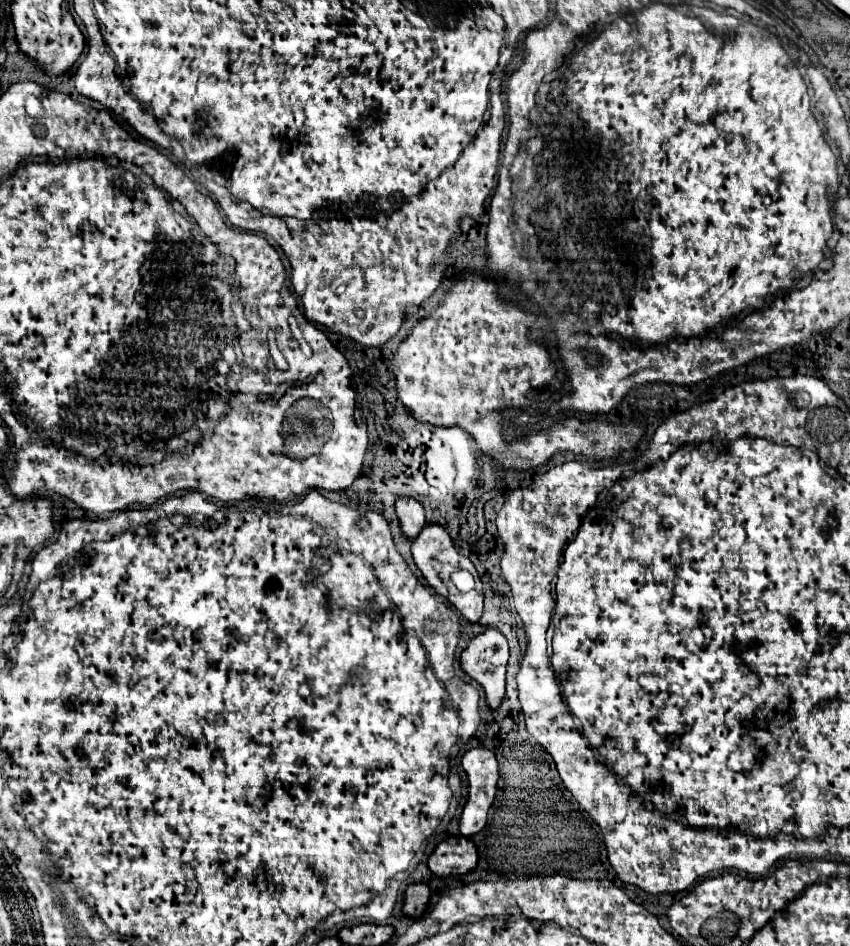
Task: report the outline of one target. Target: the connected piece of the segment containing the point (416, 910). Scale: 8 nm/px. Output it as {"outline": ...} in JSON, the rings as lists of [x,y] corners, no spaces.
{"outline":[[[422,882],[410,884],[404,892],[404,904],[402,904],[404,916],[410,916],[410,918],[424,916],[428,908],[428,900],[430,900],[430,888],[426,884]]]}

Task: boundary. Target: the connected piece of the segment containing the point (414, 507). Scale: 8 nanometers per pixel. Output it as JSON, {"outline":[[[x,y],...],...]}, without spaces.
{"outline":[[[400,498],[396,502],[396,516],[400,522],[402,534],[410,540],[416,538],[416,534],[420,534],[420,530],[426,526],[424,506],[414,498]]]}

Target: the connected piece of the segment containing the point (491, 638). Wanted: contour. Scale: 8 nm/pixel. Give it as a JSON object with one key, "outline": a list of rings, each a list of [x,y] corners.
{"outline":[[[484,630],[472,638],[460,656],[460,668],[476,680],[486,694],[488,708],[496,710],[504,698],[504,676],[508,664],[508,642],[498,630]]]}

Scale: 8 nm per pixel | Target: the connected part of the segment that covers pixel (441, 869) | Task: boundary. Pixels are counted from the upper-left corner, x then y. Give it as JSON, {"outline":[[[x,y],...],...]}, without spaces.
{"outline":[[[450,836],[436,846],[428,858],[428,868],[434,876],[458,876],[474,870],[478,864],[476,846],[470,838]]]}

